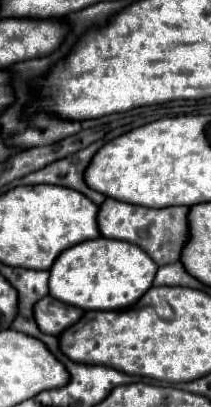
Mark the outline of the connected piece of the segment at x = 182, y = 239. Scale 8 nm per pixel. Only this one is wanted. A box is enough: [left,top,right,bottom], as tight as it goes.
[98,198,188,266]

